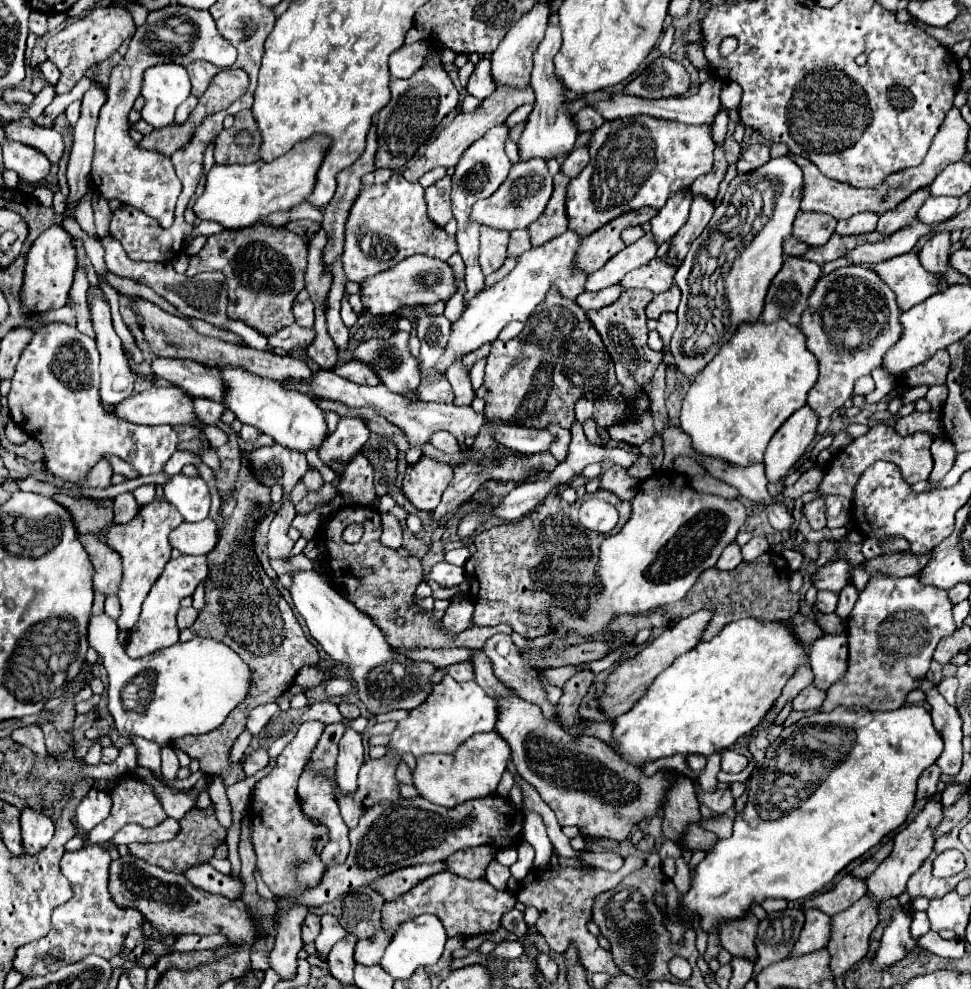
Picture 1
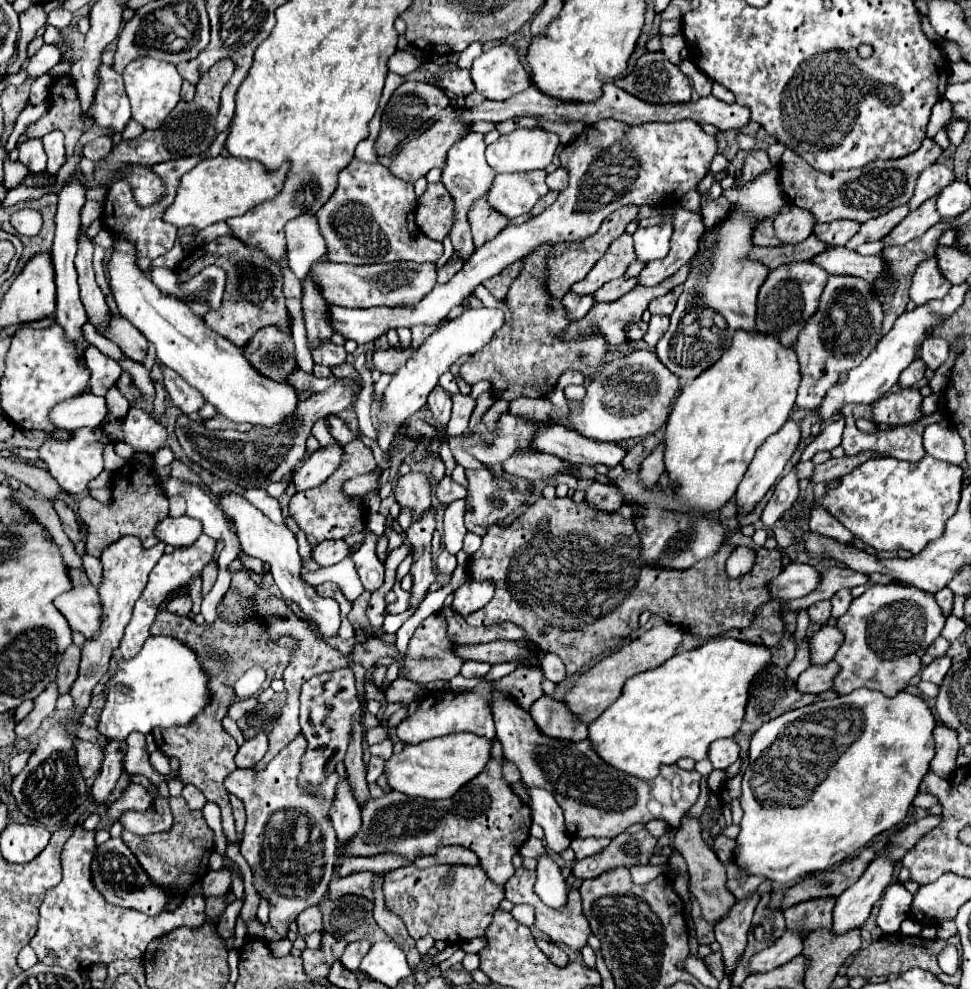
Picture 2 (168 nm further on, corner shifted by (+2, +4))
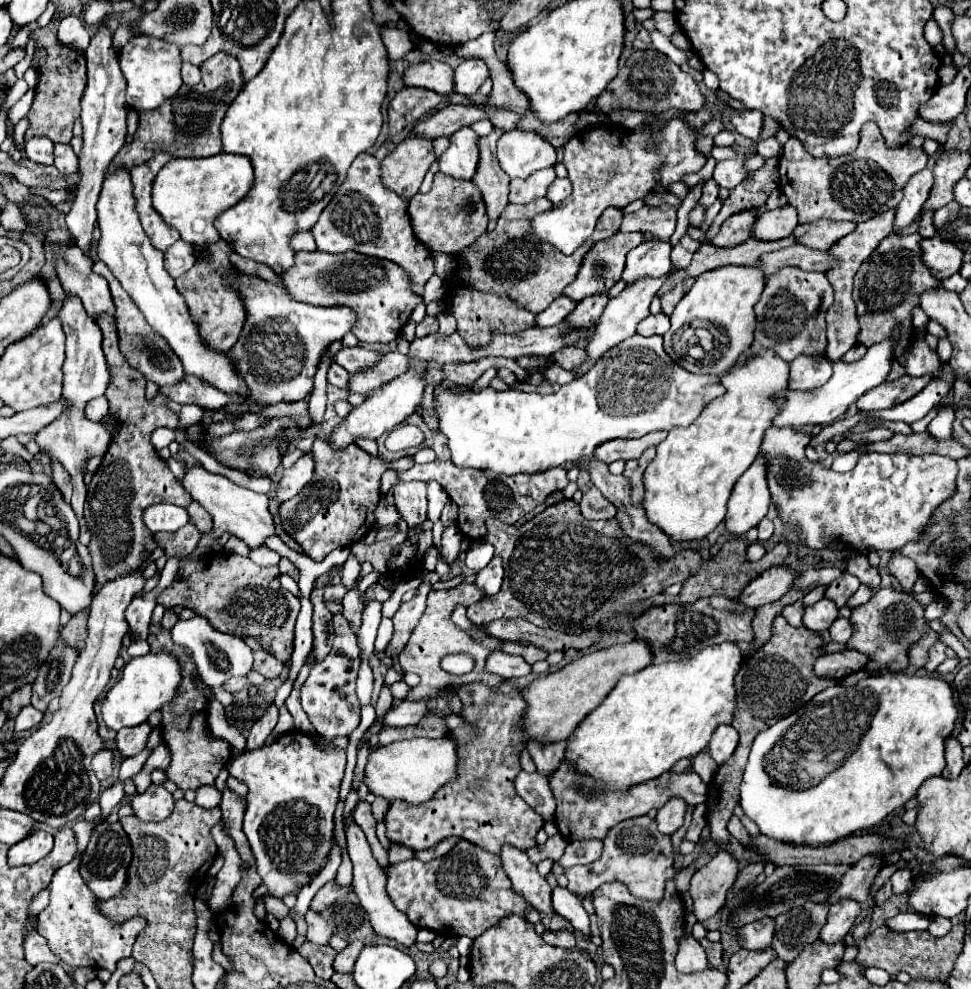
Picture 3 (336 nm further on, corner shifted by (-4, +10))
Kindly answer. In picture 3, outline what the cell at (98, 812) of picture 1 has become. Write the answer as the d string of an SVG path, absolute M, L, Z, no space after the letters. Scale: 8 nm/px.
M143 722L143 726L135 726L131 730L119 730L115 744L117 744L117 752L119 752L121 760L139 754L147 744L149 732L151 732L151 726L147 722Z

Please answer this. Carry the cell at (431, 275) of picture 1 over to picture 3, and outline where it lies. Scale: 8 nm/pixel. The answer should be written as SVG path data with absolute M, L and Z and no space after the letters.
M297 252L295 264L281 278L287 286L287 294L291 294L295 300L303 300L315 306L345 304L353 308L359 314L359 320L351 332L361 342L393 342L415 306L423 302L423 298L411 290L409 274L401 266L391 260L381 260L357 252Z

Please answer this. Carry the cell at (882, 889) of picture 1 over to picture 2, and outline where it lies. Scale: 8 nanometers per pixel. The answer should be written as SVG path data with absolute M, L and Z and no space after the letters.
M877 858L869 864L869 868L853 886L849 886L841 896L837 896L833 908L833 932L837 936L863 926L873 904L881 898L881 892L891 884L893 868L893 862Z

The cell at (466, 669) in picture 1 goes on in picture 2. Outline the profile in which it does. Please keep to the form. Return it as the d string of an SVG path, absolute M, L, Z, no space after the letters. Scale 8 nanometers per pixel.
M467 660L463 664L463 668L461 668L461 676L465 676L465 678L481 678L489 670L491 670L491 664L485 664L485 662L469 662Z

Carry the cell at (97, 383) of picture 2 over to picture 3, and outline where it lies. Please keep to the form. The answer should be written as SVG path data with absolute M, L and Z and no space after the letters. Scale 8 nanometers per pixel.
M105 396L97 397L89 401L85 408L85 415L94 422L99 422L108 412L109 405Z

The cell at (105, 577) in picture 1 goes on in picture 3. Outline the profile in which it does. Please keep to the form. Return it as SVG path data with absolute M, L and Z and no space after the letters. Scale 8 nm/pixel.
M51 462L53 466L53 482L55 486L61 490L65 502L71 502L71 476L67 474L67 470L63 470L63 466L59 466L59 462Z

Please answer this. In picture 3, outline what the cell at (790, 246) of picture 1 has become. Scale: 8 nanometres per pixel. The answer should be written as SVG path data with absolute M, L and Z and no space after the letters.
M747 208L747 210L741 210L737 214L729 216L723 222L719 234L711 242L721 248L731 248L731 246L743 244L747 238L753 236L755 220L757 220L757 208Z

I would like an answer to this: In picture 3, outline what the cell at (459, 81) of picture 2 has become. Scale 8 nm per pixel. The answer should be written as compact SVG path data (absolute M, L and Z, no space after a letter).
M427 60L405 72L405 86L421 86L439 94L451 94L455 90L455 70L445 62Z

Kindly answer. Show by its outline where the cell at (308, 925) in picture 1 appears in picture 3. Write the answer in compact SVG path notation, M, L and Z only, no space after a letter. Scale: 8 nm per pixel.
M309 910L309 912L305 914L305 920L307 920L307 926L309 926L309 930L307 930L307 940L313 942L313 944L327 944L329 938L331 938L331 934L333 934L333 930L331 930L329 924L323 920L323 916L321 916L319 912Z

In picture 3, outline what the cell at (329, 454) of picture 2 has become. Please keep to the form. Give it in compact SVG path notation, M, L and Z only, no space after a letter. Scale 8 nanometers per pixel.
M313 454L301 456L289 470L283 472L283 478L281 478L279 488L277 488L277 498L281 502L293 498L295 494L299 494L313 480L313 474L315 474Z

